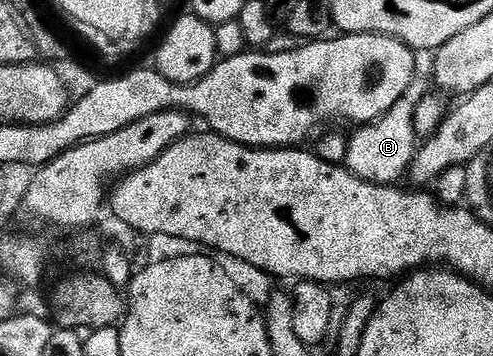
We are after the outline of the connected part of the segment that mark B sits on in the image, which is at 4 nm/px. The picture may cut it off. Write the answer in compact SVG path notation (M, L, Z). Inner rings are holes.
M422 73L415 74L412 85L404 89L404 97L388 109L375 123L364 123L357 128L354 136L349 136L347 145L347 157L344 166L356 177L360 177L366 183L397 184L407 178L414 157L418 154L420 136L416 129L416 105L424 101L426 95L431 94L432 83Z

